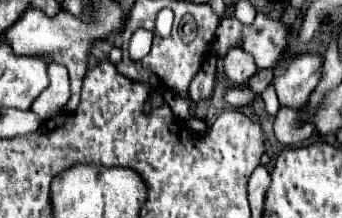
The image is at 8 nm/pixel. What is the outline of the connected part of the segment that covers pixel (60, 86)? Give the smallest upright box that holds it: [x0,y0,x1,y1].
[30,63,70,119]

